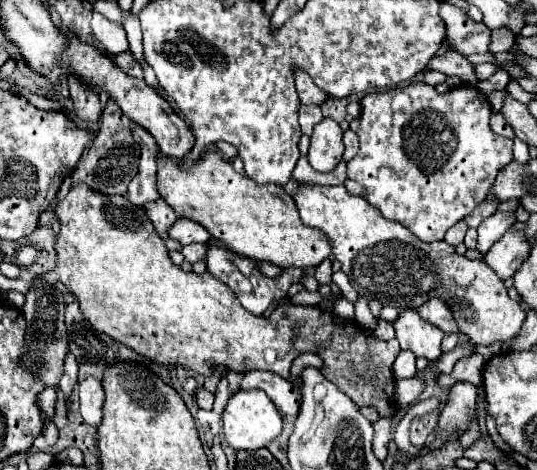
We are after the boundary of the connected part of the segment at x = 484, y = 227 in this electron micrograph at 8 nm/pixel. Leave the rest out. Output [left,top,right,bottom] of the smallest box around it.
[479,213,515,253]

